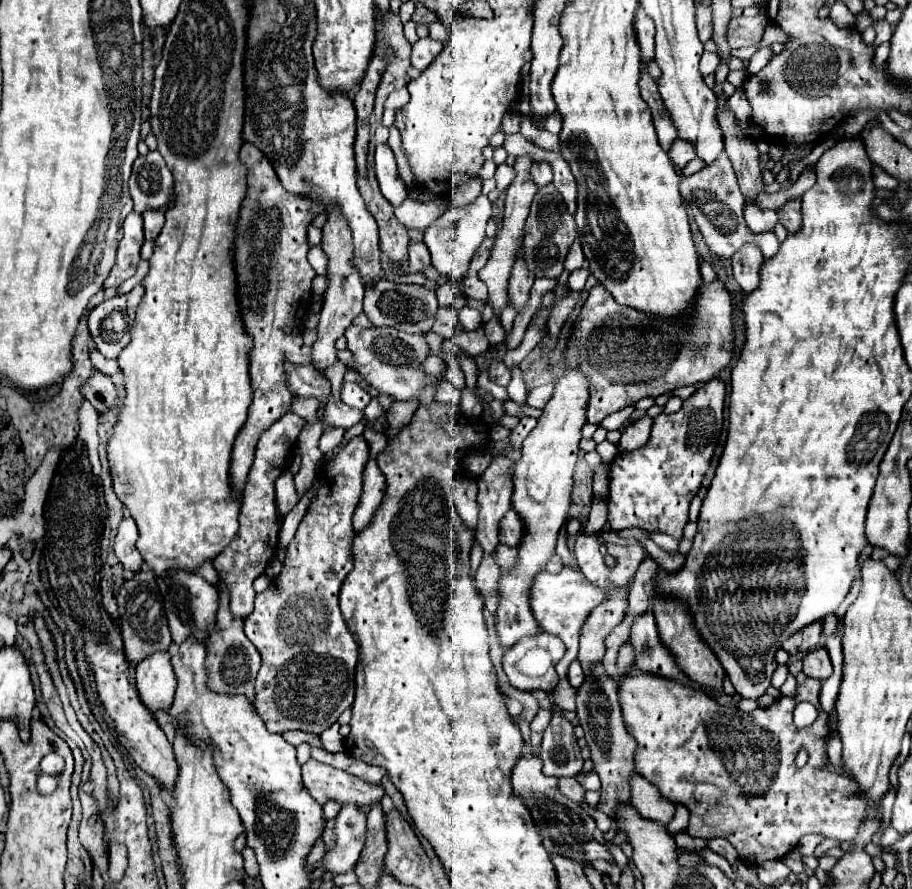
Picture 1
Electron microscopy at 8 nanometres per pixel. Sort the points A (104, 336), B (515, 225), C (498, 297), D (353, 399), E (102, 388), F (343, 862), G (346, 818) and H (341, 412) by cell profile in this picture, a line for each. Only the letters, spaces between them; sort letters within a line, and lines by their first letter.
A
B C
D
E
F G
H

